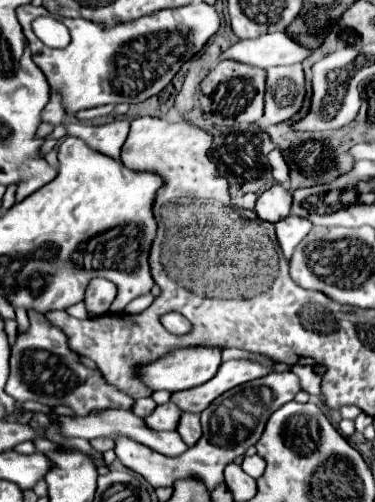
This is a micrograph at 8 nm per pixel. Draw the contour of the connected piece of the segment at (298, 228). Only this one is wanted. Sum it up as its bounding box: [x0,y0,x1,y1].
[276,215,312,259]

